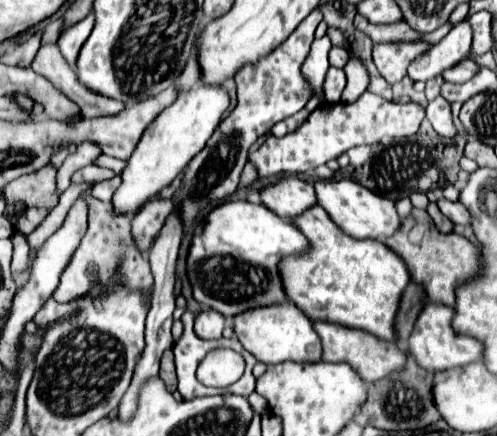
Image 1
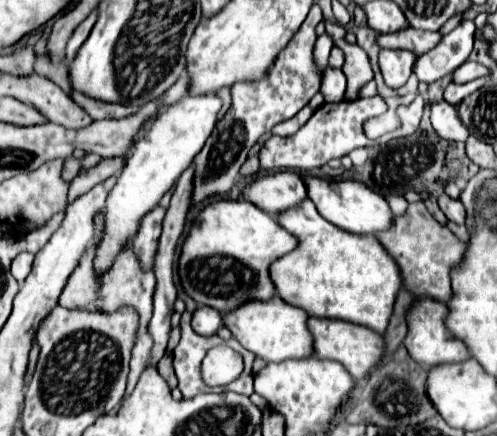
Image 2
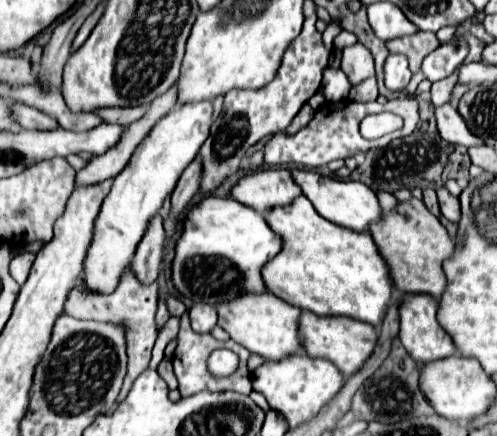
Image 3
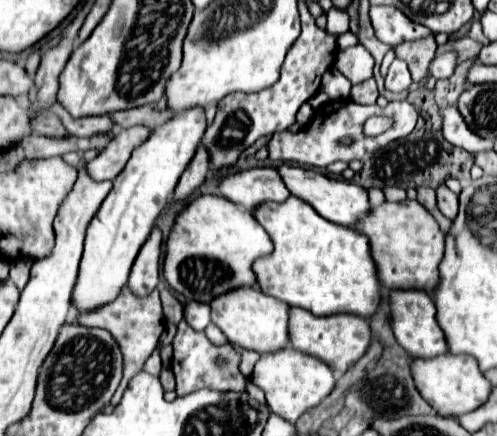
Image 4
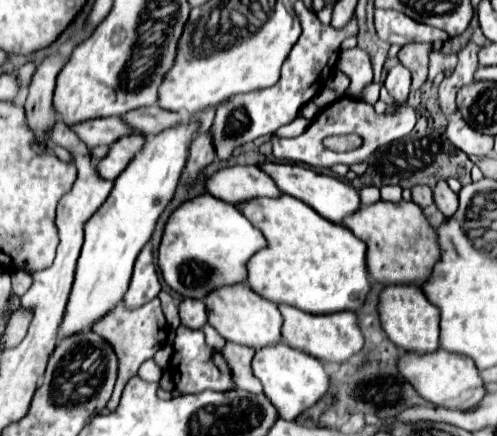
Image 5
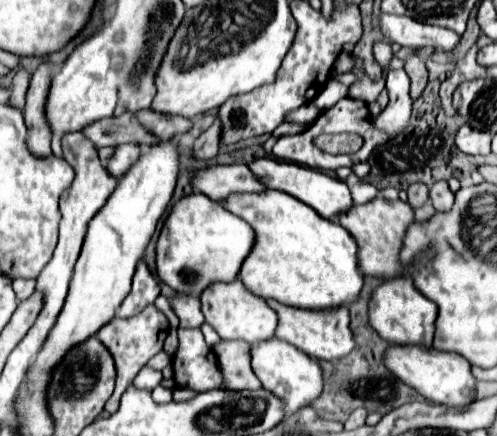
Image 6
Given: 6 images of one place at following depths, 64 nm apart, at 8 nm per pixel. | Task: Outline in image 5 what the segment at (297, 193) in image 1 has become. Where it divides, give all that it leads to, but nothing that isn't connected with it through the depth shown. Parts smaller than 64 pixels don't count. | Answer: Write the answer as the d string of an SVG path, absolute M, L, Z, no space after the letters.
M230 166L214 172L204 182L204 190L228 204L240 204L260 196L280 196L274 180L258 166Z

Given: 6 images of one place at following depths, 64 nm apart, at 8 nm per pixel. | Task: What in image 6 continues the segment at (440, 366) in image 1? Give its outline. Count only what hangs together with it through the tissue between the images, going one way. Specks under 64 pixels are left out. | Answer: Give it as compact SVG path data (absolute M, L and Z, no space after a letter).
M408 274L396 276L396 280L384 280L376 292L372 292L372 300L368 302L368 320L372 328L388 344L424 344L432 346L434 338L434 322L436 322L438 308L434 302L430 302L426 296L422 296Z

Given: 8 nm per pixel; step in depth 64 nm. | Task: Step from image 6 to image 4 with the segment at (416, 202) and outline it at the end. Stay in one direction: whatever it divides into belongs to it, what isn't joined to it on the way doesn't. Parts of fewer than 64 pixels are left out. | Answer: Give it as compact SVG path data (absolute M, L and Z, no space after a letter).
M420 186L420 188L416 188L416 192L418 192L418 198L416 198L416 200L418 200L426 210L434 210L434 208L436 208L436 194L434 194L432 188Z

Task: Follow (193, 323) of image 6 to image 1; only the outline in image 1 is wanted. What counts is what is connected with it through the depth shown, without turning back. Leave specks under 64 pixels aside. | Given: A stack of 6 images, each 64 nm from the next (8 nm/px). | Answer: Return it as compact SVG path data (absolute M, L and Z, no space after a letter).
M212 308L200 310L196 314L194 320L194 332L200 338L208 338L208 340L216 340L222 338L222 330L224 330L224 316Z

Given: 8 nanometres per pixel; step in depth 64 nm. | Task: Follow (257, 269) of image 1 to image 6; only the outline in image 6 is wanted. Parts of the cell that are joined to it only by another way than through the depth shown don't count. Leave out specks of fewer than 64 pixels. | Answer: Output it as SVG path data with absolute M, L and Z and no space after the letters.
M200 192L180 198L164 226L156 244L156 274L178 294L200 296L212 282L232 282L238 278L240 266L254 244L254 230L230 214L220 202L212 202Z

